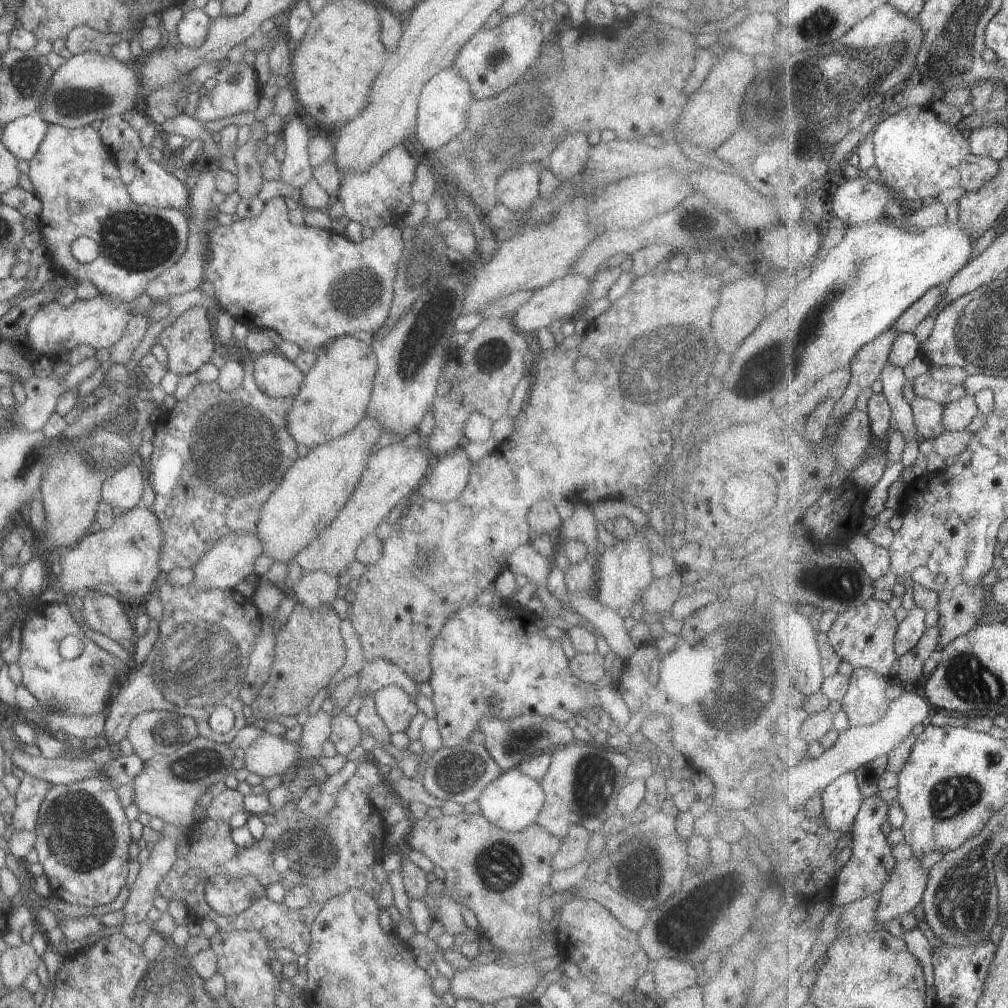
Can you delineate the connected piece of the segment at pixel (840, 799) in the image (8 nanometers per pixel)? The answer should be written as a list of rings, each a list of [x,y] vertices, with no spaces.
[[[852,771],[837,778],[822,792],[816,808],[822,811],[833,832],[844,834],[852,832],[864,798],[856,772]]]

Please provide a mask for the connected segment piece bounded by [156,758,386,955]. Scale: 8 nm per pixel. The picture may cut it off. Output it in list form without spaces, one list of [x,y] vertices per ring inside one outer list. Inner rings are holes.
[[[370,758],[359,764],[353,775],[337,790],[335,806],[329,810],[324,822],[301,816],[301,812],[295,810],[291,801],[283,804],[279,810],[271,809],[270,813],[260,815],[256,820],[265,825],[264,834],[246,848],[239,848],[231,842],[228,822],[234,814],[245,812],[241,804],[244,797],[237,790],[226,788],[219,792],[204,810],[203,818],[191,827],[187,835],[187,854],[183,858],[176,856],[175,862],[159,882],[156,896],[161,896],[168,902],[181,900],[189,913],[214,922],[218,931],[232,932],[247,928],[253,930],[256,928],[257,916],[220,916],[213,912],[205,904],[203,886],[203,882],[211,876],[254,876],[265,888],[274,882],[280,882],[284,888],[306,885],[312,896],[303,908],[285,908],[285,914],[273,914],[273,922],[277,922],[277,934],[287,926],[287,938],[279,940],[277,936],[277,948],[287,948],[295,955],[306,953],[310,942],[310,925],[327,901],[351,887],[357,887],[372,897],[381,890],[382,886],[374,879],[371,869],[381,856],[386,829],[382,825],[380,812],[371,804],[368,796],[375,784],[385,780],[379,768]],[[189,868],[197,868],[203,882],[193,890],[183,890],[179,876]]]

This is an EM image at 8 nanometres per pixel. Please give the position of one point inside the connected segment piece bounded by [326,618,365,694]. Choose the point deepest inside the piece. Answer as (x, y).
(353, 662)

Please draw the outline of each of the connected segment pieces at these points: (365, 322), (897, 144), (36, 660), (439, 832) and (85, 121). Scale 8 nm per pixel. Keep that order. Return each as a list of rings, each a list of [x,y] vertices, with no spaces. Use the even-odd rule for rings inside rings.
[[[272,197],[269,202],[264,204],[260,214],[255,216],[255,218],[240,219],[227,224],[227,226],[219,225],[209,232],[202,279],[211,282],[218,308],[227,310],[233,316],[234,322],[240,323],[247,328],[257,327],[275,331],[281,337],[281,341],[291,342],[300,351],[304,352],[316,351],[339,336],[352,335],[358,331],[365,331],[373,336],[385,323],[392,302],[393,280],[404,248],[404,242],[400,236],[402,227],[386,225],[373,229],[371,236],[367,236],[367,238],[363,238],[359,242],[349,242],[341,233],[336,233],[333,230],[321,230],[305,226],[305,224],[301,224],[301,226],[294,225],[287,219],[287,212],[283,198]]]
[[[903,105],[898,113],[883,116],[873,131],[880,183],[891,190],[896,199],[923,204],[949,188],[978,192],[1001,171],[999,161],[976,156],[971,142],[955,124],[942,120],[929,107]]]
[[[45,603],[39,604],[35,614],[22,621],[20,633],[16,637],[20,646],[15,664],[21,671],[21,685],[37,699],[38,704],[45,706],[47,710],[53,710],[54,714],[88,716],[104,711],[123,673],[119,661],[87,639],[79,627],[79,622],[75,622],[66,603]],[[68,635],[74,635],[83,642],[83,652],[74,660],[65,660],[58,653],[59,641]]]
[[[461,812],[456,816],[437,816],[412,821],[411,834],[401,846],[405,849],[417,850],[431,861],[431,866],[438,866],[447,874],[444,885],[445,894],[467,907],[476,918],[478,931],[489,939],[491,946],[507,955],[527,953],[532,942],[542,932],[541,918],[537,913],[543,886],[549,884],[551,871],[550,861],[560,848],[561,839],[545,832],[541,826],[531,824],[518,832],[506,832],[487,822],[481,814]]]
[[[86,51],[67,58],[59,68],[53,71],[49,86],[43,92],[43,100],[41,100],[41,106],[37,112],[39,118],[45,120],[47,124],[59,124],[63,128],[74,130],[78,127],[101,122],[109,116],[133,111],[134,100],[140,96],[140,88],[136,62],[119,62],[113,56]]]

